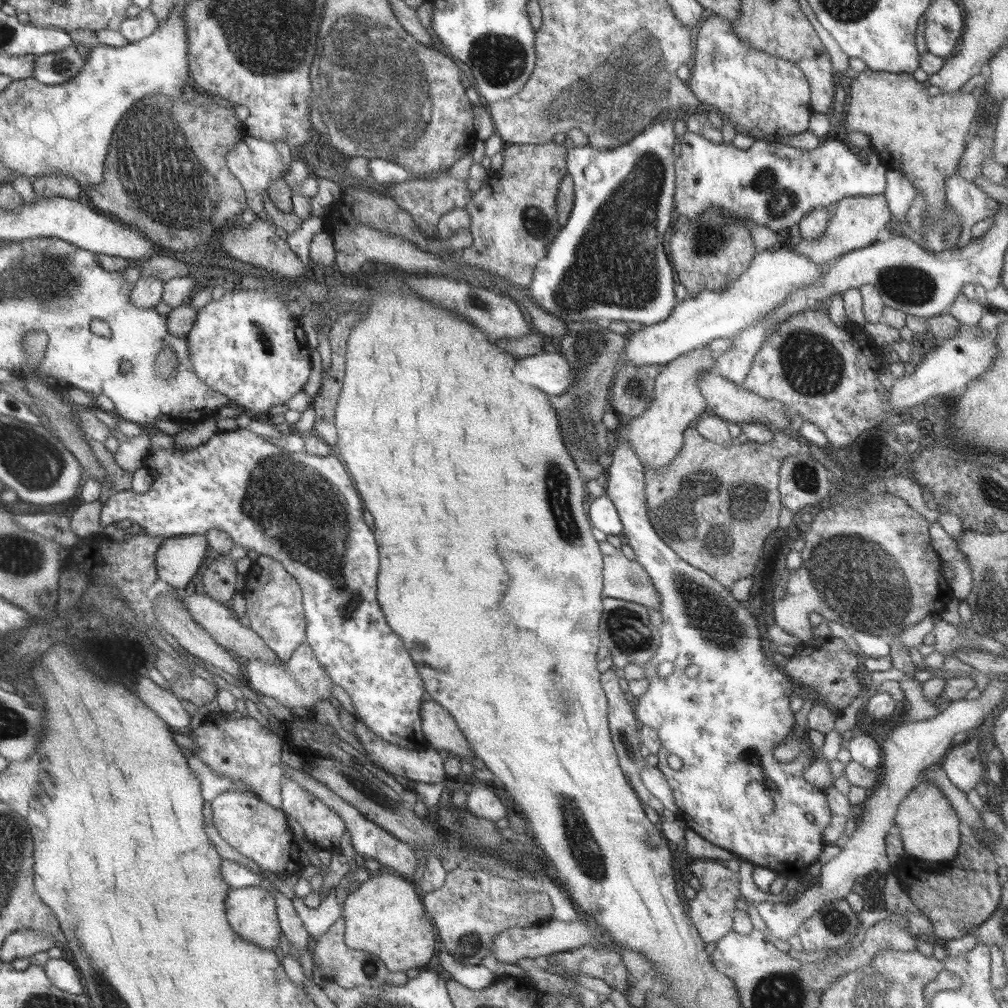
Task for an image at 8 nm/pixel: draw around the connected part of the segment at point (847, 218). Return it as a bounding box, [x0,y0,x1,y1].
[784,194,892,266]

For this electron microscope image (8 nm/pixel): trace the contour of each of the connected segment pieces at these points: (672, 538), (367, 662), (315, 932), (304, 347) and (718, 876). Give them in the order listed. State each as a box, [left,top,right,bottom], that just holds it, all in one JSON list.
[[645,429,806,590],[100,429,428,750],[292,888,343,944],[186,288,310,412],[689,860,742,944]]

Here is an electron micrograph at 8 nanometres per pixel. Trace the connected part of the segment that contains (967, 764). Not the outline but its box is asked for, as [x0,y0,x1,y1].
[939,738,986,792]

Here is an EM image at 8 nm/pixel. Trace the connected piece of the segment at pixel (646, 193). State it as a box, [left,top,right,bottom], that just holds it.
[528,115,677,326]

